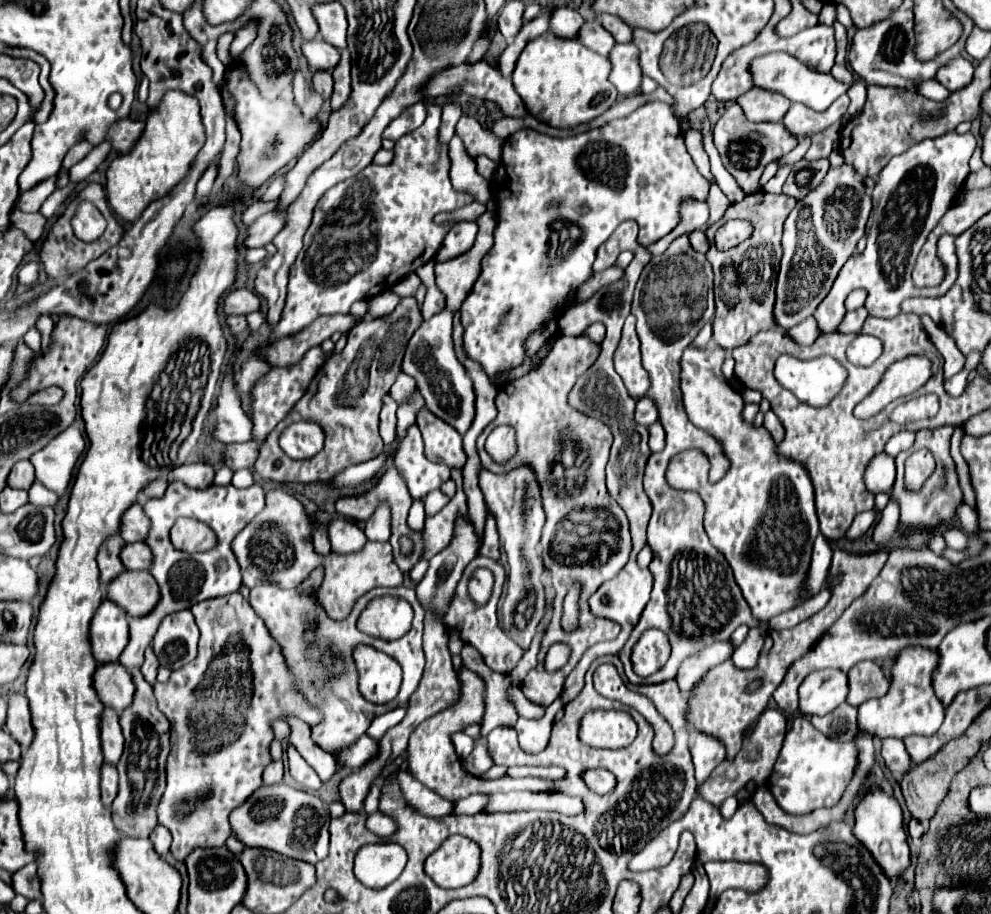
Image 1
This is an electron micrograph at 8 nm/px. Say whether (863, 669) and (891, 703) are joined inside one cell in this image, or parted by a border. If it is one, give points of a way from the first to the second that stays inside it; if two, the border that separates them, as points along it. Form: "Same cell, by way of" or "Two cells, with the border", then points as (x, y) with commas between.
Two cells, with the border (857, 707), (860, 707), (864, 702), (885, 696), (885, 693), (891, 688), (889, 676)

